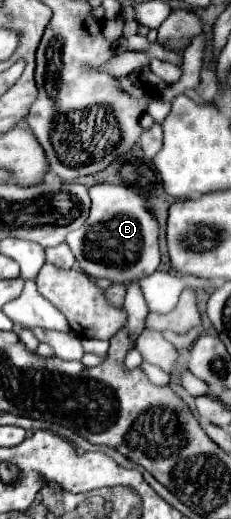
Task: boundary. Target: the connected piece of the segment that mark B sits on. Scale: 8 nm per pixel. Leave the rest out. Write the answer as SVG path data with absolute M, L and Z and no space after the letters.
M100 183L90 187L90 199L92 199L92 207L88 221L66 237L66 243L72 249L78 267L92 279L108 279L112 283L132 283L152 275L160 265L158 223L154 215L148 211L146 201L140 195L136 195L132 189L124 185L110 185L110 183Z

